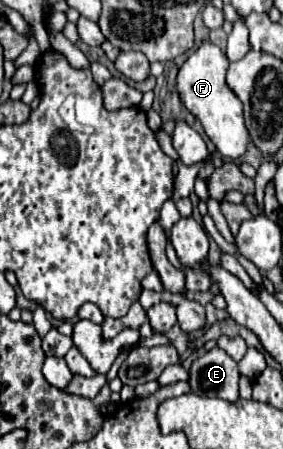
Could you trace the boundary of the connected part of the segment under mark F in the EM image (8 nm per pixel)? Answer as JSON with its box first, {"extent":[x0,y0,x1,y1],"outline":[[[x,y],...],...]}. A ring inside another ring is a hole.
{"extent":[176,42,248,158],"outline":[[[202,42],[202,46],[188,56],[184,66],[178,72],[176,88],[186,104],[186,108],[202,122],[206,136],[214,142],[218,152],[226,158],[240,158],[248,146],[248,128],[244,126],[242,102],[226,84],[226,70],[228,70],[226,54],[214,46],[212,42]]]}

